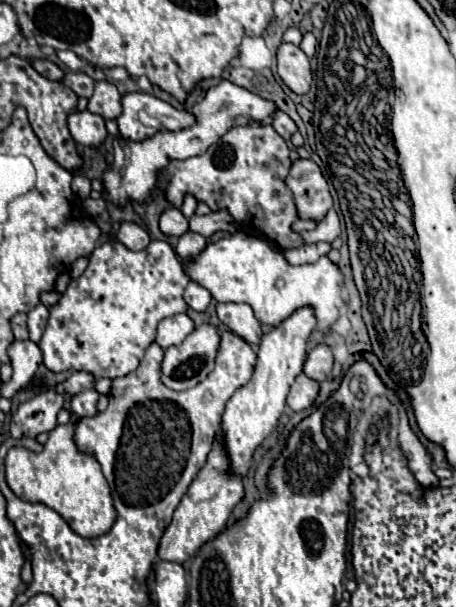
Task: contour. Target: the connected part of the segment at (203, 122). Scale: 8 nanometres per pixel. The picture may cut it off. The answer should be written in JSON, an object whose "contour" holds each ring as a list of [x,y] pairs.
{"contour":[[[222,81],[216,87],[210,87],[206,97],[192,107],[192,115],[196,115],[196,125],[180,131],[158,131],[154,137],[148,137],[144,141],[128,143],[122,137],[114,139],[114,163],[104,173],[104,189],[106,197],[114,201],[116,205],[124,205],[128,199],[134,201],[150,201],[150,191],[156,185],[156,175],[168,165],[168,159],[188,159],[194,155],[204,153],[212,143],[216,143],[230,127],[236,123],[260,123],[270,125],[272,115],[276,113],[276,105],[268,103],[268,99],[260,99],[258,95],[230,83]]]}

